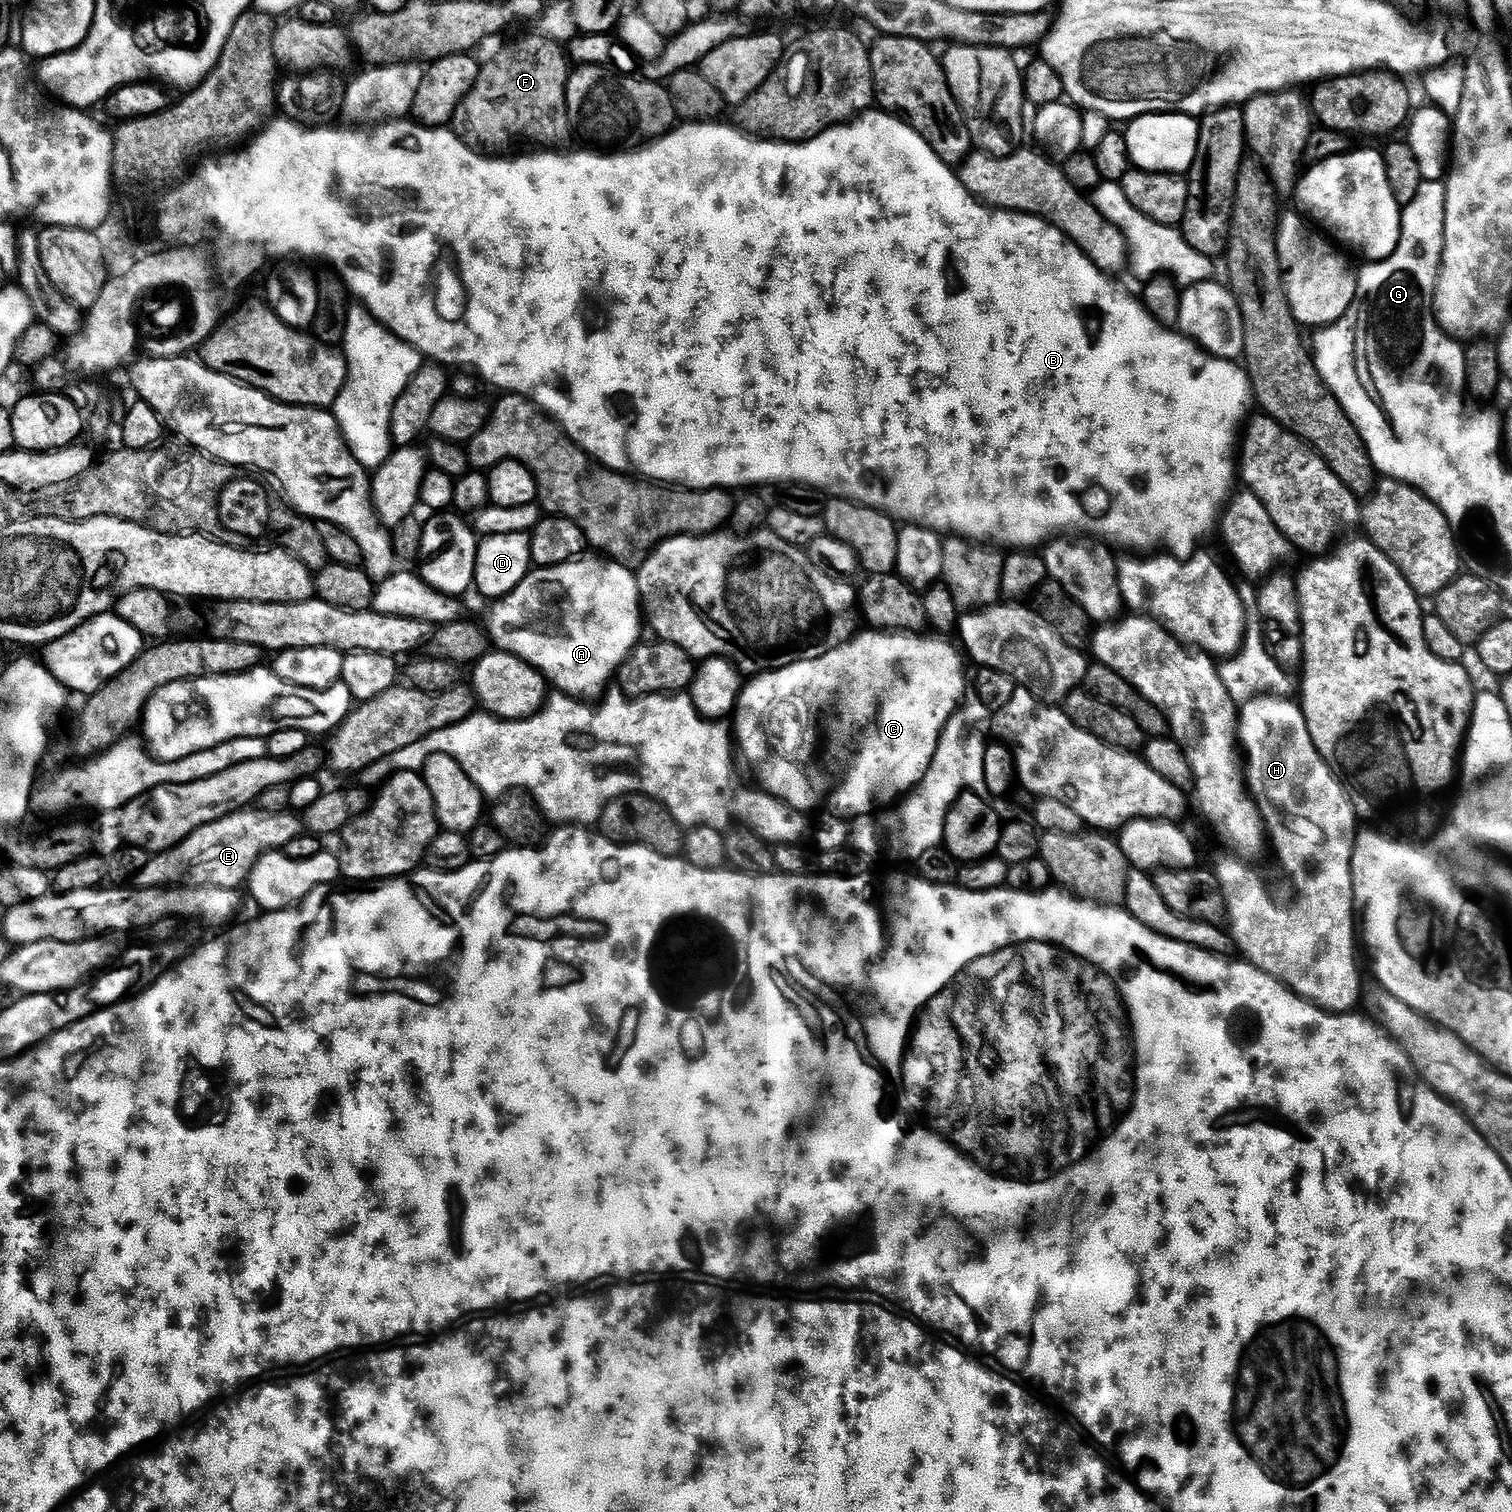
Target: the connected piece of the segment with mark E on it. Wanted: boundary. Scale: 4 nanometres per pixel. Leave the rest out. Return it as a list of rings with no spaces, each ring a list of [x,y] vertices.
[[[252,811],[232,812],[221,820],[194,830],[194,834],[175,848],[155,853],[151,857],[153,860],[146,861],[135,873],[135,887],[171,888],[184,885],[239,889],[247,885],[248,876],[260,856],[281,851],[288,842],[293,842],[305,831],[305,823],[295,811],[268,812],[264,816]]]

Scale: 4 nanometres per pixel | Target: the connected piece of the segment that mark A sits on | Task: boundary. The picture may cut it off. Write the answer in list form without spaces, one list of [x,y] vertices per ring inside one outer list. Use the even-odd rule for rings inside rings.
[[[585,554],[578,560],[571,560],[565,564],[550,566],[549,568],[533,567],[529,571],[528,577],[509,596],[503,597],[493,608],[496,609],[492,612],[492,628],[490,627],[491,643],[497,649],[511,652],[512,655],[520,657],[527,664],[531,664],[532,667],[538,669],[544,675],[545,680],[548,681],[553,689],[559,690],[561,693],[573,698],[596,695],[599,697],[609,687],[609,685],[607,686],[608,679],[611,676],[613,679],[619,673],[620,663],[635,650],[637,644],[641,643],[642,640],[642,636],[640,636],[640,624],[642,628],[642,605],[640,603],[638,582],[636,581],[636,572],[631,568],[627,568],[625,564],[617,564],[615,560],[607,559],[600,554]]]

